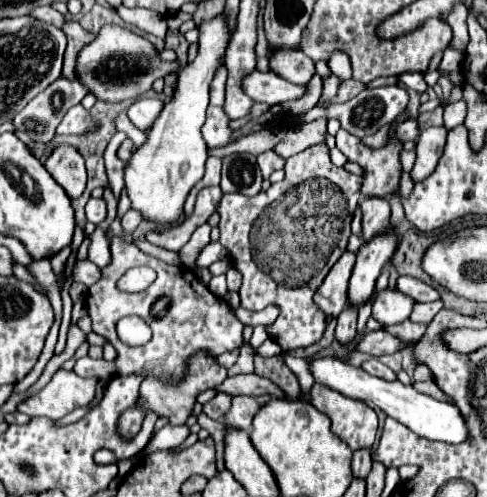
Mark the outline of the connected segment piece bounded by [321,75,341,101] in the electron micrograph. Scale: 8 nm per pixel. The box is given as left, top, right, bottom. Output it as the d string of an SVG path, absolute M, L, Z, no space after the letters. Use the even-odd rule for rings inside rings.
M331 75L325 83L323 83L323 95L321 95L321 99L325 101L325 99L331 99L331 97L335 97L337 95L337 87L339 87L339 79L335 77L335 75Z

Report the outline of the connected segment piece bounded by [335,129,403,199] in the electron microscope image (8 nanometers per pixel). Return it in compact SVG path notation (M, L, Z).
M339 129L335 139L337 139L337 149L347 157L347 161L353 161L353 163L361 165L361 169L363 169L363 185L361 185L363 199L367 199L367 197L385 199L393 193L399 193L399 179L401 179L401 173L403 173L399 155L403 151L403 141L399 141L393 135L393 141L389 141L385 147L369 149L369 147L363 147L361 139L357 139L355 135L349 135L349 131L345 131L345 129Z

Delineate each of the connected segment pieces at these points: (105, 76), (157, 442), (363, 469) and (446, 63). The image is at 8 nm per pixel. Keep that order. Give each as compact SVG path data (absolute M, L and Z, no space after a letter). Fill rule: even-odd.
M105 25L97 39L85 47L79 55L77 69L81 71L81 83L85 83L97 99L121 101L129 97L145 95L157 77L165 77L177 71L177 61L159 61L157 49L143 37L121 29L117 25Z
M163 427L147 443L145 455L153 455L157 451L173 449L173 447L181 445L187 439L187 435L189 435L189 427Z
M369 449L365 451L355 451L353 453L353 463L351 463L351 471L355 479L365 479L371 471L371 459L369 459Z
M447 47L445 49L445 55L443 55L443 61L439 65L439 69L447 69L447 71L453 71L453 69L459 69L463 63L463 53L453 49L453 47Z

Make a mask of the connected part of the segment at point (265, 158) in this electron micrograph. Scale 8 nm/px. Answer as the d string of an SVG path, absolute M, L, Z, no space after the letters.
M273 149L271 151L265 151L257 157L257 163L261 167L261 173L265 179L269 179L269 175L277 169L283 169L285 167L285 159L281 155L277 155Z

